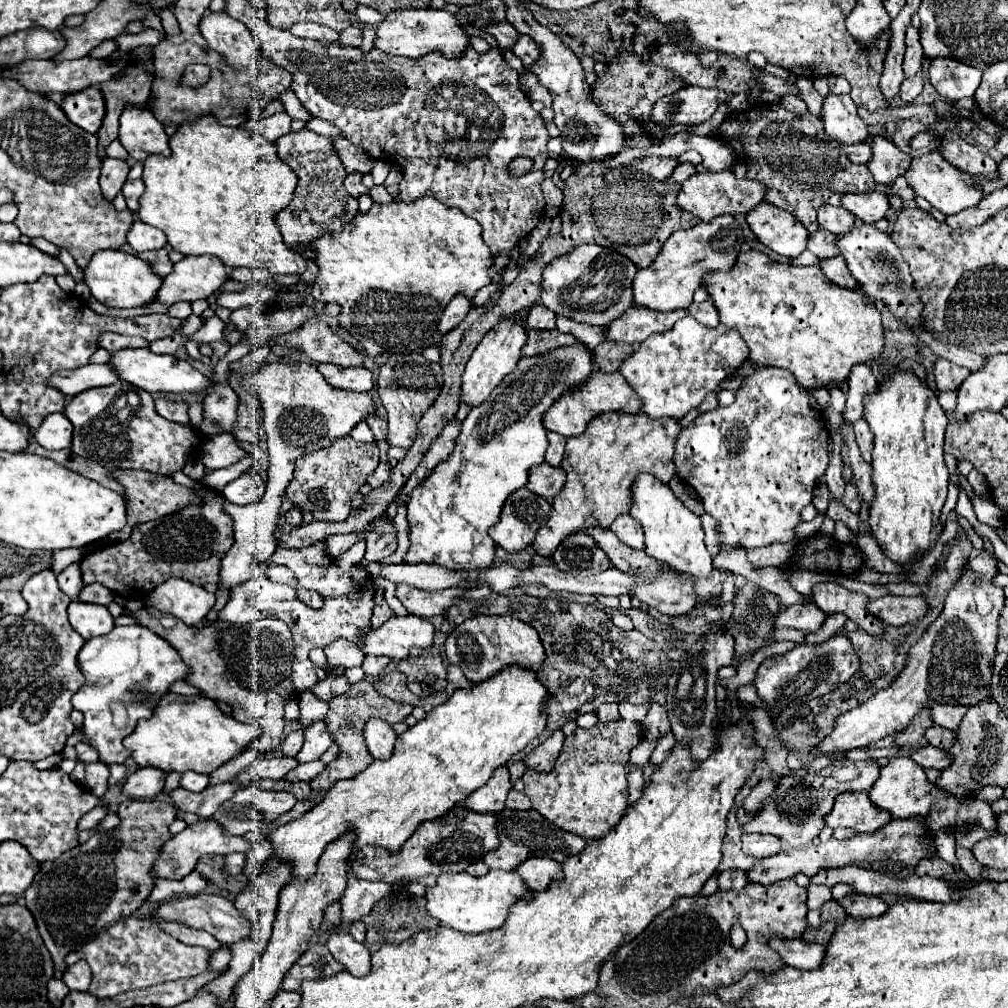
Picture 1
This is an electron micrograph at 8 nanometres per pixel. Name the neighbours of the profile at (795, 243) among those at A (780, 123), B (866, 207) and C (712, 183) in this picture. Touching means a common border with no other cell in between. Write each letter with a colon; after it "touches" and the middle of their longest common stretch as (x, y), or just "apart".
A: touches (789, 212)
B: apart
C: touches (754, 206)

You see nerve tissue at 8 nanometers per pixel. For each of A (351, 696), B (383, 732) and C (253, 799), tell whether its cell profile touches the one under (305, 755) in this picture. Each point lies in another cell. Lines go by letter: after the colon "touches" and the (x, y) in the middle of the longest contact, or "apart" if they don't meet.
A: touches (328, 731)
B: apart
C: apart

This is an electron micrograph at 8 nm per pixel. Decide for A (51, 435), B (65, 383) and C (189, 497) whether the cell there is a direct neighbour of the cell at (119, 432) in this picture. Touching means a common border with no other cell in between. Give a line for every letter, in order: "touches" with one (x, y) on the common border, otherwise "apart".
A: touches (72, 426)
B: touches (95, 387)
C: touches (143, 470)

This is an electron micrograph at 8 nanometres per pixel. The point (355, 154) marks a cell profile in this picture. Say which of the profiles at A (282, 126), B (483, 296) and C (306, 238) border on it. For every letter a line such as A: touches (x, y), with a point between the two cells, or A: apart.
A: apart
B: apart
C: touches (339, 157)

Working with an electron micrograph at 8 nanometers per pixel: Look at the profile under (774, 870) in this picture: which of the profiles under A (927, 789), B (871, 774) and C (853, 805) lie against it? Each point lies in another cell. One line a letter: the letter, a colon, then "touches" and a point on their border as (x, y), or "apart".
A: touches (914, 817)
B: touches (800, 845)
C: touches (875, 830)

